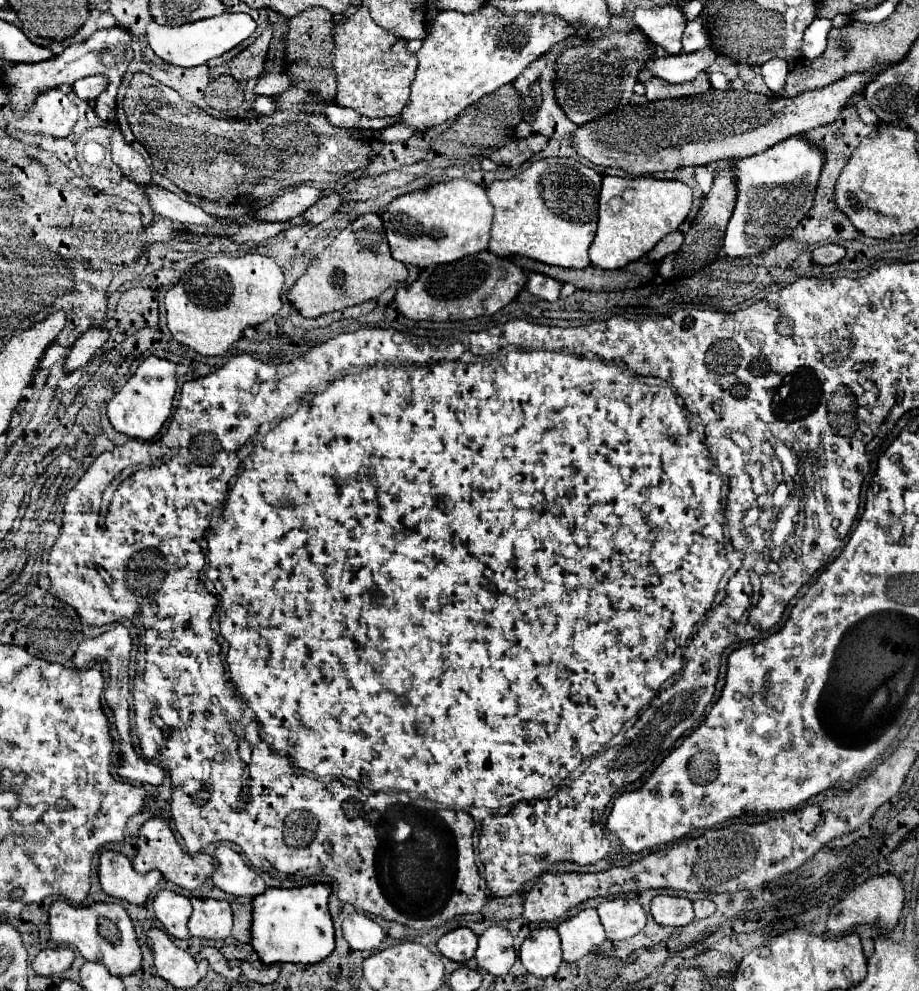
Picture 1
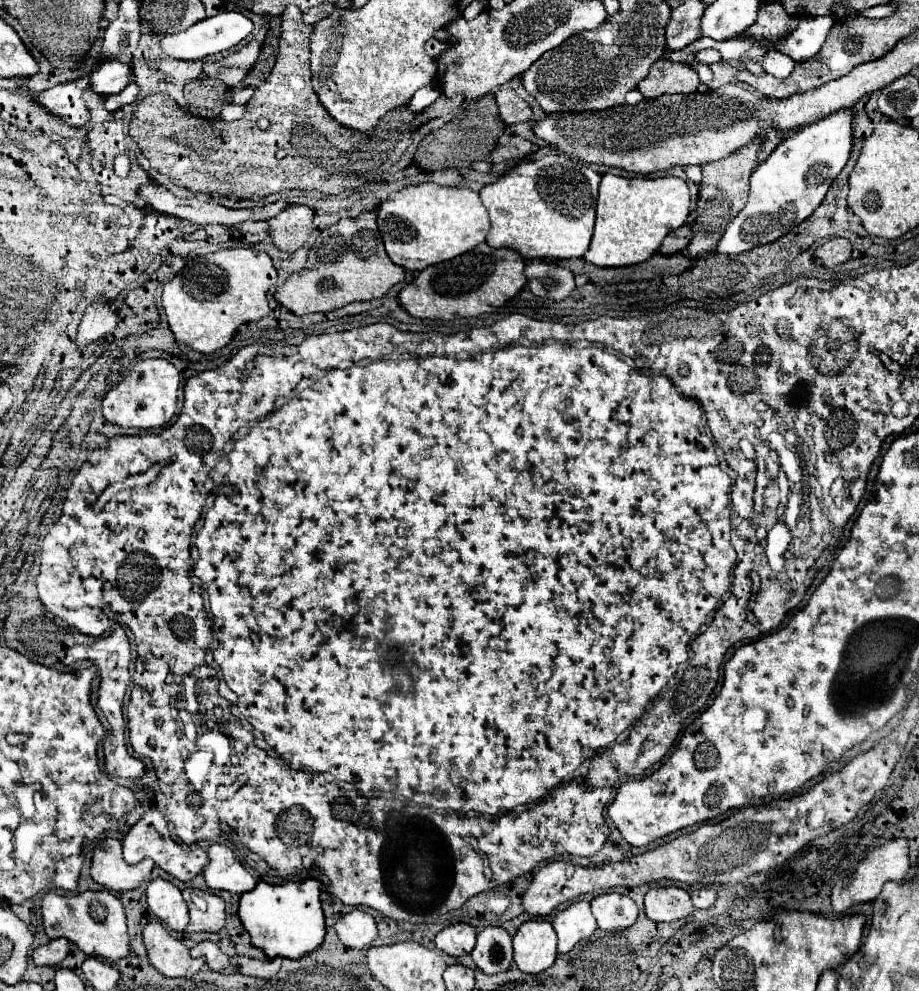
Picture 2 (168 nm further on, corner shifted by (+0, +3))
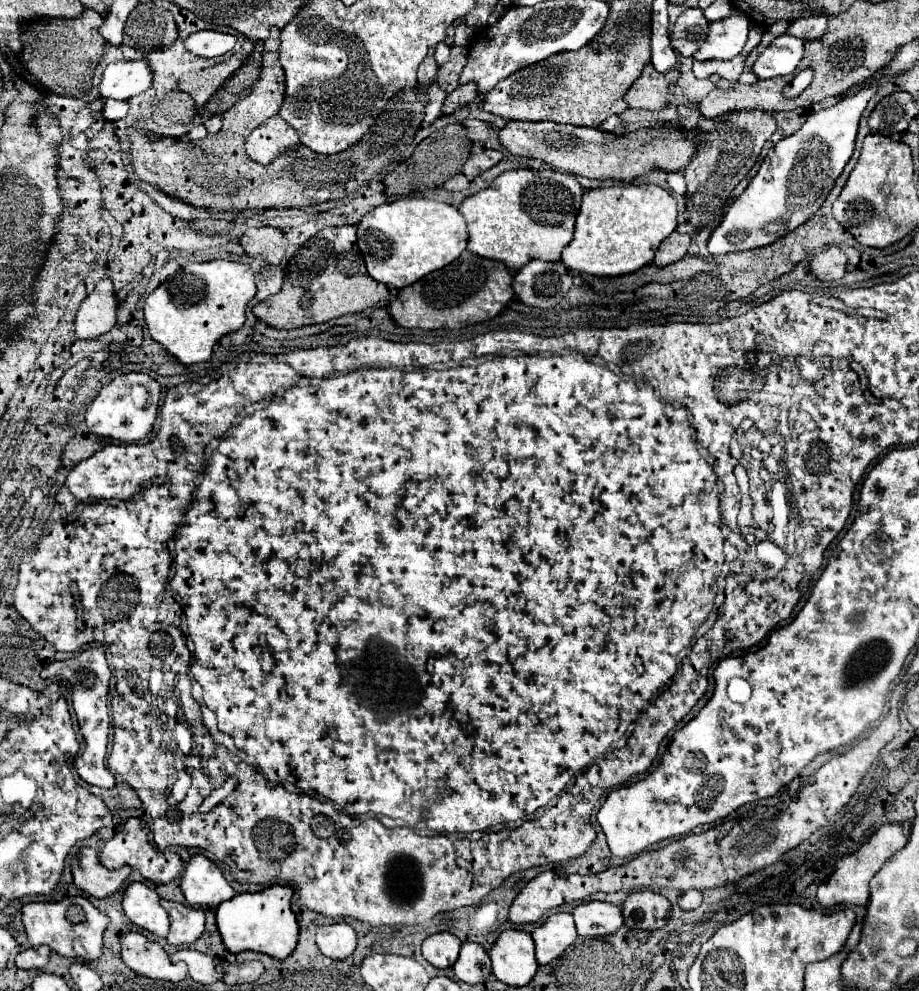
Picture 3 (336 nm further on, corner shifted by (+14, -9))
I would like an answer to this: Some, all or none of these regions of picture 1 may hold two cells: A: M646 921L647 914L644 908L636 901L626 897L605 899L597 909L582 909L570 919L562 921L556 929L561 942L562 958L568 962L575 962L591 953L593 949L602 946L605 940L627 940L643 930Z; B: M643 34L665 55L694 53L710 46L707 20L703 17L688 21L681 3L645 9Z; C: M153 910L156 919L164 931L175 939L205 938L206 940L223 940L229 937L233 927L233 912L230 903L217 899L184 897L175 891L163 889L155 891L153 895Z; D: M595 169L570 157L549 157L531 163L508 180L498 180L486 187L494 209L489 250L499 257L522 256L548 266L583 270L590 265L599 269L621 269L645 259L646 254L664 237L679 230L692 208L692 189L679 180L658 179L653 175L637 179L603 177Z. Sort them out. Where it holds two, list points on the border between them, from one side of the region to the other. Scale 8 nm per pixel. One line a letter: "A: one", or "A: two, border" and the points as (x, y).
A: two, border (596, 909), (599, 922), (607, 939)
B: two, border (688, 21), (681, 35), (682, 52)
C: two, border (190, 899), (191, 914), (187, 927), (192, 935)
D: two, border (601, 187), (597, 204), (596, 230), (587, 249), (588, 259), (592, 263)

